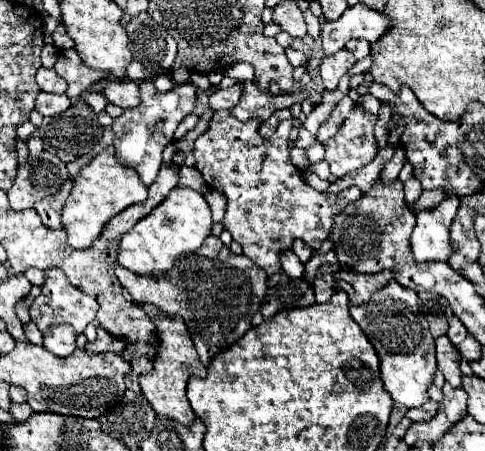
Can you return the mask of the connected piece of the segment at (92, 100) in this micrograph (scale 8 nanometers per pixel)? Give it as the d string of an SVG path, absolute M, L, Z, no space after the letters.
M88 92L88 94L84 94L84 100L92 108L96 108L96 112L102 112L108 106L108 100L106 100L106 96L102 92Z

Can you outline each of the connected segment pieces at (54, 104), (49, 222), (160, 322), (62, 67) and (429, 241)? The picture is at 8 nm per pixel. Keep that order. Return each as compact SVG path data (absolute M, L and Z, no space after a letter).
M42 92L38 98L36 98L36 110L42 114L42 116L56 116L64 110L70 108L70 100L62 94L62 96L54 96L54 94L46 94Z
M68 180L58 191L58 194L54 194L54 196L50 196L50 198L44 198L42 202L38 202L38 206L34 206L36 212L40 214L44 226L54 228L54 230L56 230L56 228L64 228L64 226L62 226L62 206L66 204L72 187L73 181Z
M146 304L142 308L150 316L150 320L154 320L158 336L160 336L160 352L158 352L158 356L154 360L154 370L150 374L146 374L146 376L140 376L142 394L146 396L146 400L150 402L150 406L154 408L154 412L158 416L166 416L166 418L172 418L172 420L176 420L176 422L180 422L184 426L190 426L196 420L196 414L188 404L186 384L188 384L188 380L192 376L206 378L206 368L198 360L192 338L190 338L190 334L186 334L188 330L186 330L186 324L182 322L182 318L168 316L168 314L160 312L156 306L150 306L150 304Z
M74 48L70 50L64 50L60 52L56 64L54 64L54 70L68 82L68 92L66 96L70 100L76 100L80 98L94 82L106 78L108 72L102 72L102 70L94 70L90 66L86 66L80 56L76 54Z
M450 196L434 210L422 210L416 214L416 226L410 238L416 262L448 262L452 254L448 230L456 218L458 204L460 200L456 196Z

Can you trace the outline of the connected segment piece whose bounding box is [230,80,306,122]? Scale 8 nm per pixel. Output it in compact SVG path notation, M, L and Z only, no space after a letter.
M240 80L242 96L238 106L230 110L236 120L266 120L276 108L290 108L294 103L301 103L306 98L306 92L284 93L278 96L262 94L250 80Z

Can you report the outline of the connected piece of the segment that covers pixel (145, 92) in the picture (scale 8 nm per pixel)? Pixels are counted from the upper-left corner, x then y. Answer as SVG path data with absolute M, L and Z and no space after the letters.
M146 80L146 82L140 82L140 98L142 98L140 106L124 110L122 116L114 118L112 126L104 128L102 142L106 146L114 146L118 162L138 170L142 182L150 186L156 180L158 170L162 166L162 150L168 144L172 144L174 130L178 128L182 118L186 118L194 110L196 88L190 82L186 82L186 84L176 84L170 92L160 94L154 88L154 84Z

